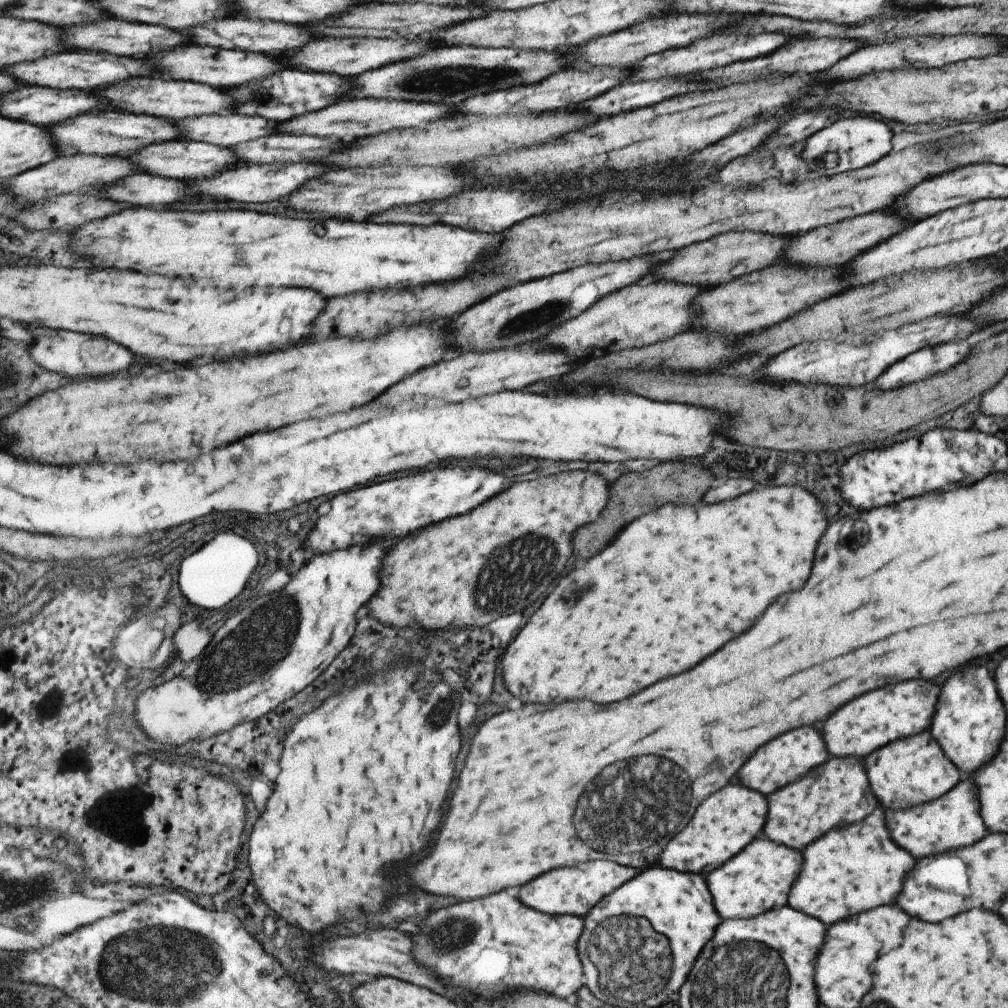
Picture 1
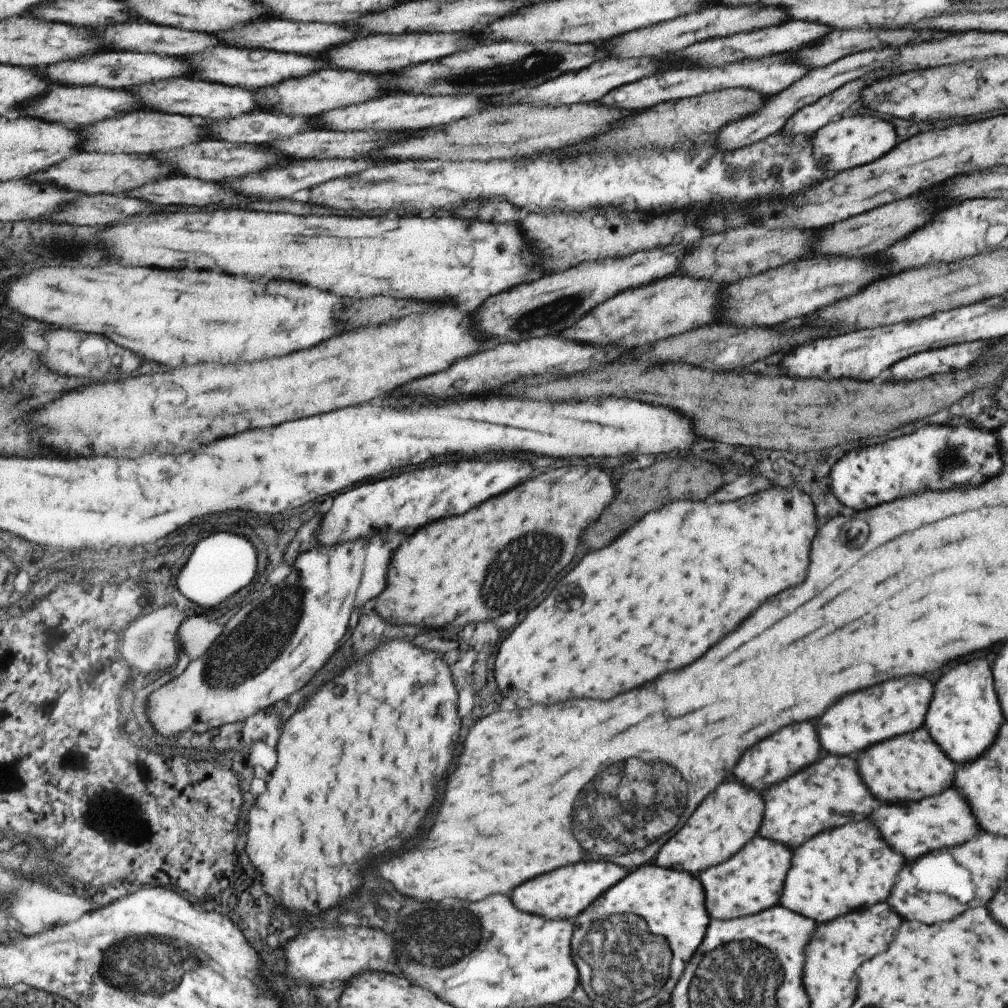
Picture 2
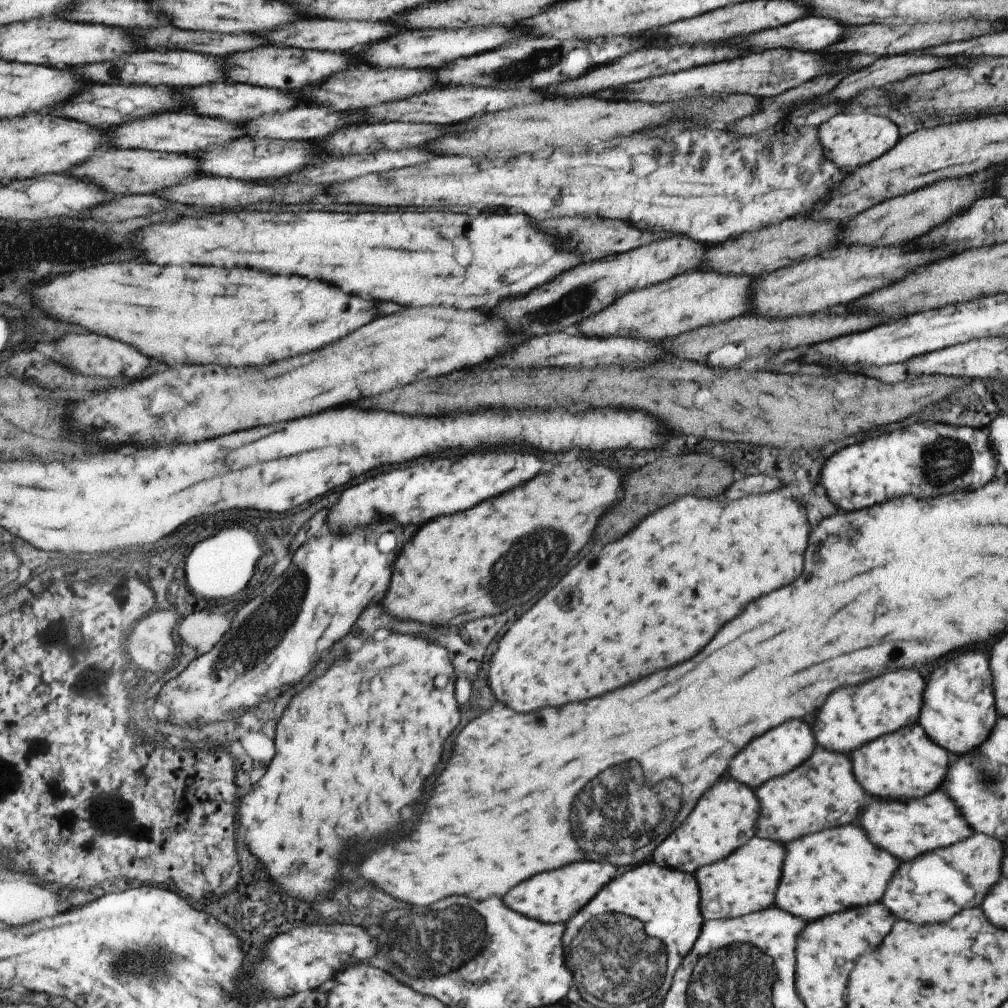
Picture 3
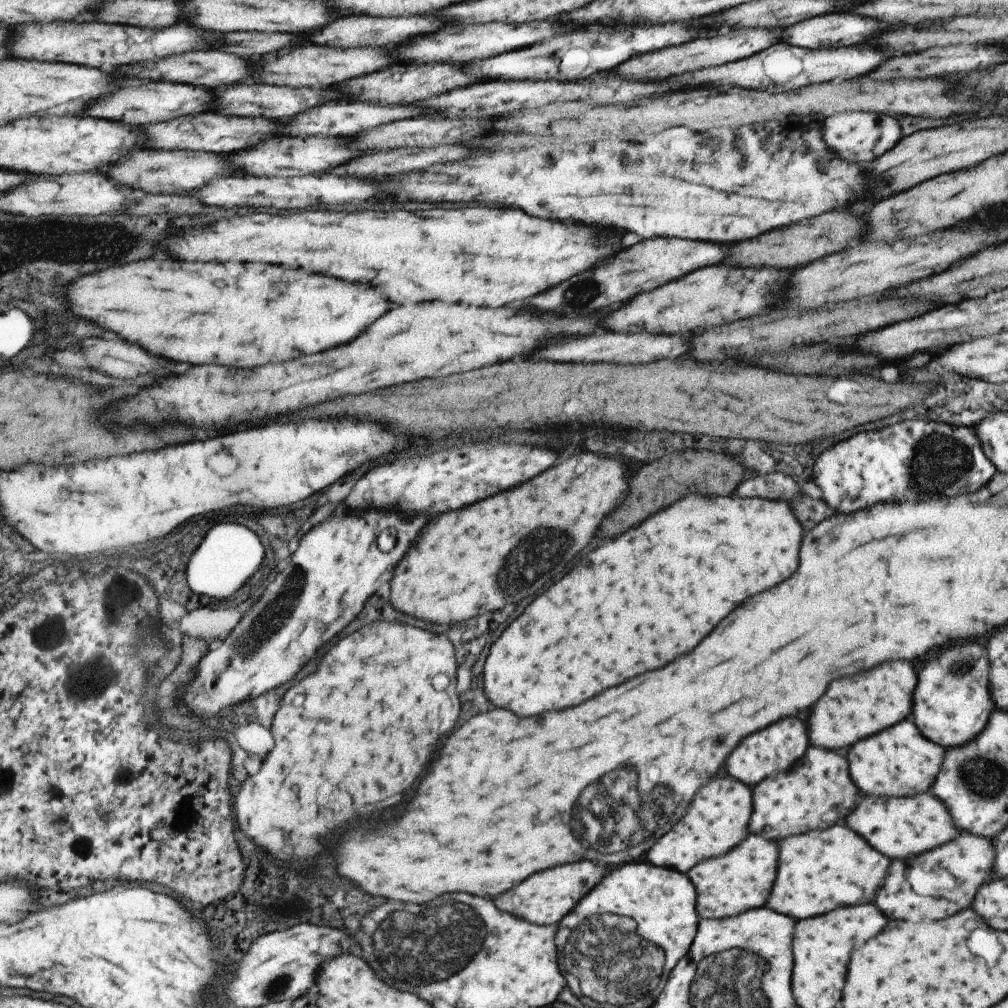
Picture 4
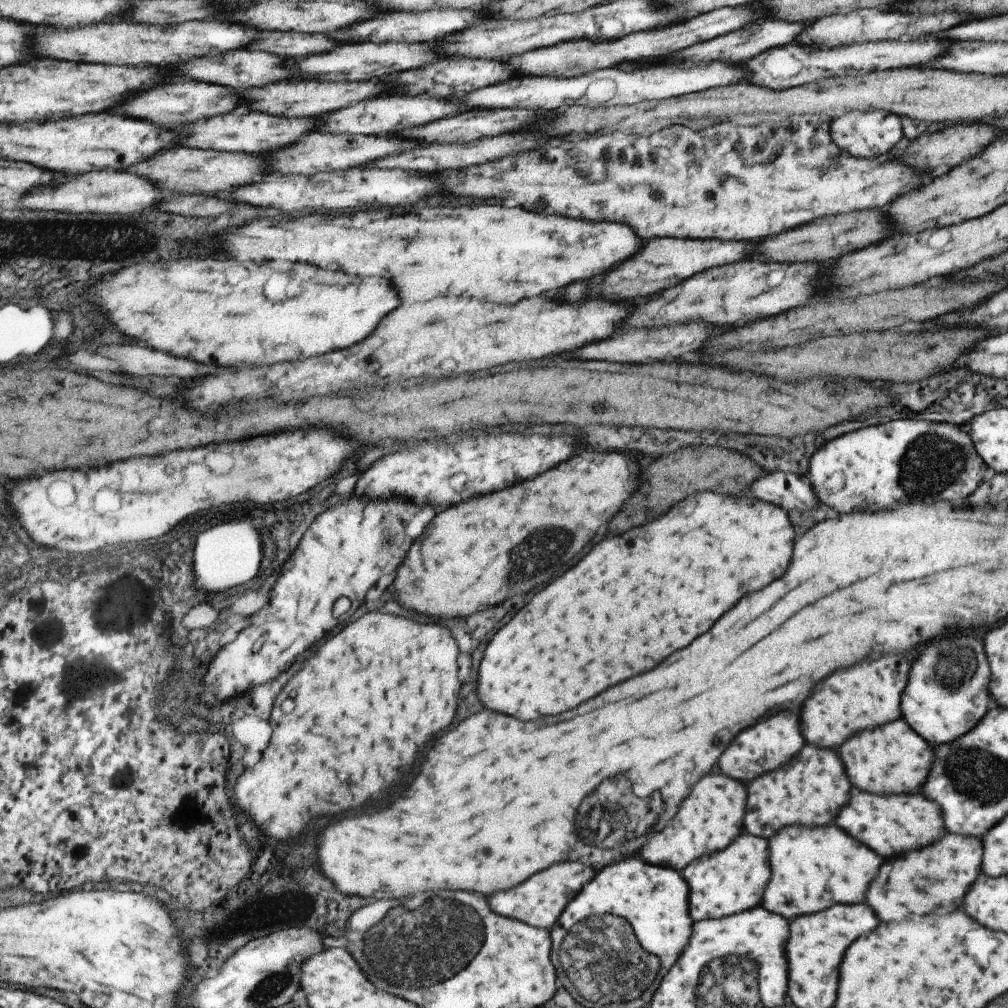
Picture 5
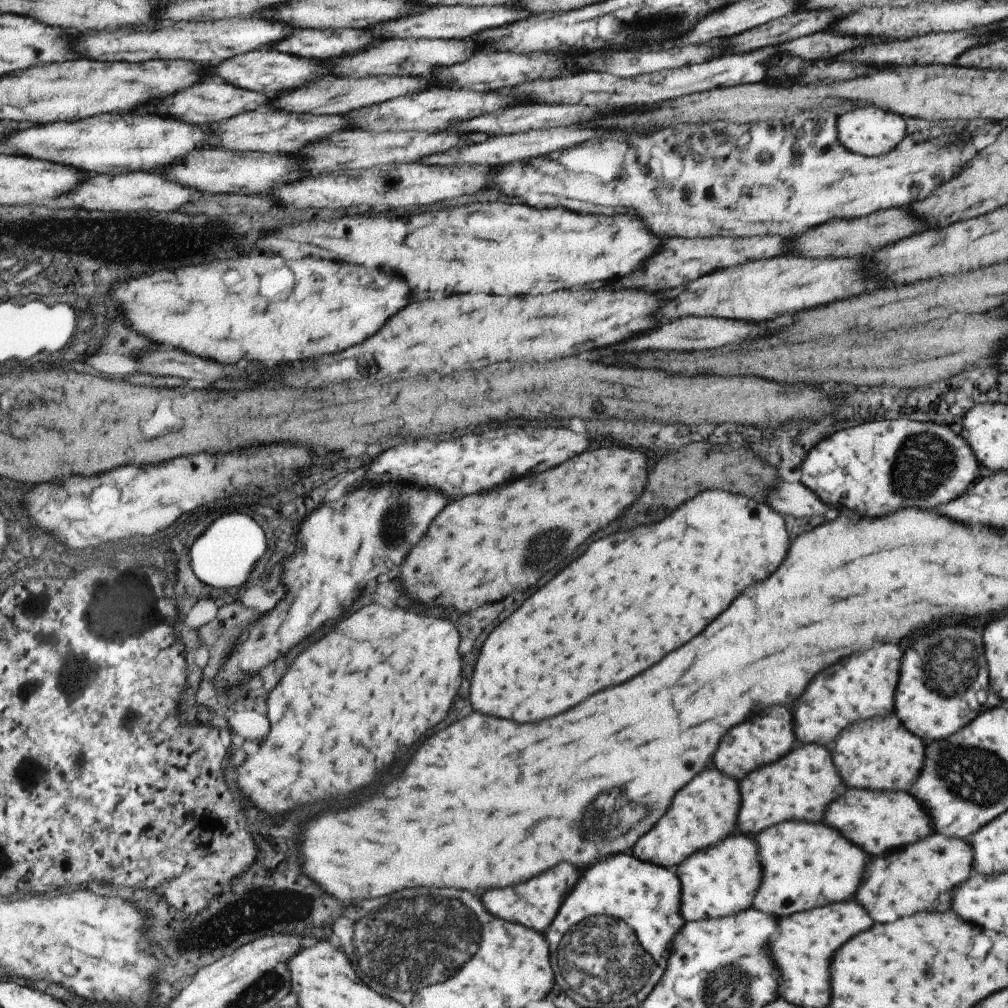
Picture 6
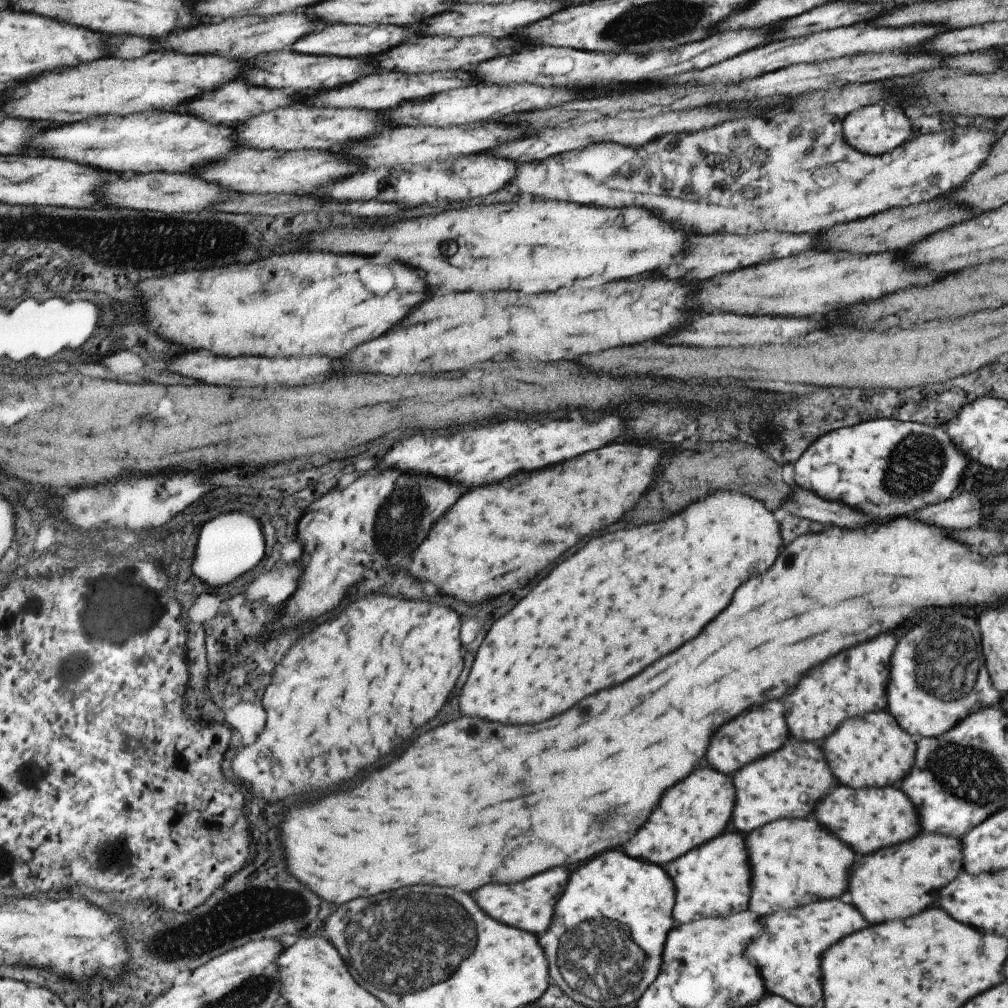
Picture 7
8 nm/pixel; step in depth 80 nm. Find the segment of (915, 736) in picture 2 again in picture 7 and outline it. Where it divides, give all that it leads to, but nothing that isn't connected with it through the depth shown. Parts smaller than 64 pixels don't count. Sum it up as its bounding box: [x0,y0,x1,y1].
[823,712,915,789]

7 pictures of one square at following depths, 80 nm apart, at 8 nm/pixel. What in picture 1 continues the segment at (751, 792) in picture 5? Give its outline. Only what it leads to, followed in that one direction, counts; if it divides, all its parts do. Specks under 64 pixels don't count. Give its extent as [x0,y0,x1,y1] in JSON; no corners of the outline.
[763,758,877,852]

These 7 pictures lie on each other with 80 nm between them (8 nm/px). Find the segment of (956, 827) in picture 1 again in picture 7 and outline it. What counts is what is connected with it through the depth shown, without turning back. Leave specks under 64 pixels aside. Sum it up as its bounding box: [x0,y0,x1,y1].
[815,786,920,854]

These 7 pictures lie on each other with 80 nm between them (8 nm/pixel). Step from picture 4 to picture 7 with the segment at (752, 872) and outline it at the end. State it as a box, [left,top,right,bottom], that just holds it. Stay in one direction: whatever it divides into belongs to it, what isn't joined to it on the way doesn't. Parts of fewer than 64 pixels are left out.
[661,834,750,925]

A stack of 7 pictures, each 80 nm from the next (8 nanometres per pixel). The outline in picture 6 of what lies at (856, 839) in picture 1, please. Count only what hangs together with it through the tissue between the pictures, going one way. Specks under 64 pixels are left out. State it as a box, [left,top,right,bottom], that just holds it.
[752,822,869,918]

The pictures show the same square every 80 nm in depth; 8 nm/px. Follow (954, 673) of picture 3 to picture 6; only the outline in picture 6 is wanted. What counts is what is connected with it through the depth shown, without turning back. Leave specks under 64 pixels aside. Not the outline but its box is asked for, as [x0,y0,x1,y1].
[895,626,1001,742]

